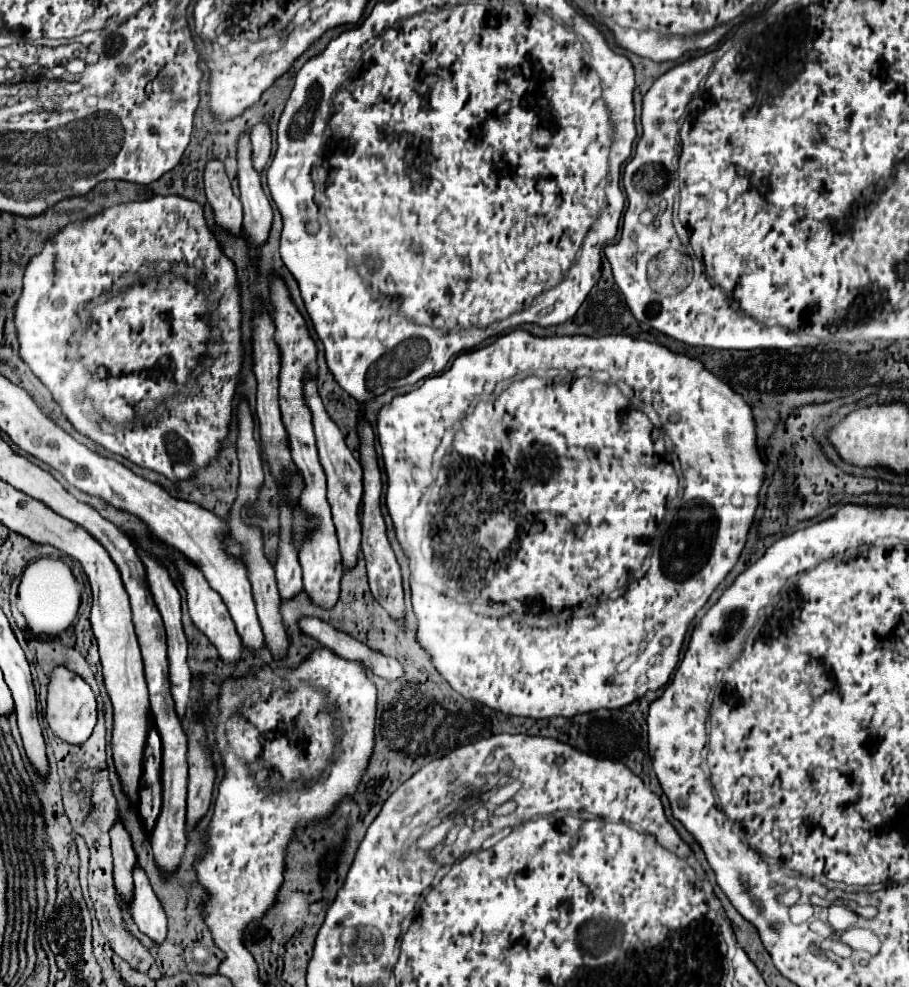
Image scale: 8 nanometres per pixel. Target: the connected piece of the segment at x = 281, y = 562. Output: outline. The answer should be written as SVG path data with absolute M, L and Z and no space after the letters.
M281 504L281 544L279 544L279 558L275 564L275 578L279 596L285 600L293 600L301 590L301 566L297 558L297 550L291 542L291 510Z

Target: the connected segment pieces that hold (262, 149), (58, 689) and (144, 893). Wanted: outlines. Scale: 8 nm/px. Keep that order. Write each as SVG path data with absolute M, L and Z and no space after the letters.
M257 124L251 130L251 156L253 156L253 168L261 174L269 162L271 154L271 130L269 124Z
M57 666L49 676L45 720L47 720L49 728L53 730L53 734L69 744L83 744L95 728L95 722L97 722L95 694L79 674L67 670L65 666Z
M135 866L133 880L135 880L135 898L133 898L133 906L131 906L131 918L137 924L137 928L145 936L149 936L155 942L155 946L159 948L167 936L165 912L149 886L145 872L139 866Z

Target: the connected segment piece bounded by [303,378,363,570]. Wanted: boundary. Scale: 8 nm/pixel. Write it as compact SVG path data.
M303 378L303 396L305 396L305 404L311 410L311 418L313 418L311 422L313 422L313 430L315 430L315 438L317 438L319 462L327 476L327 500L331 504L333 524L335 524L337 538L339 538L341 564L343 564L343 570L351 570L357 566L357 554L361 548L361 522L359 522L357 512L359 512L359 504L361 504L361 496L363 496L363 470L361 470L361 464L353 458L351 450L345 446L337 424L325 412L323 402L317 394L317 384L313 378Z

